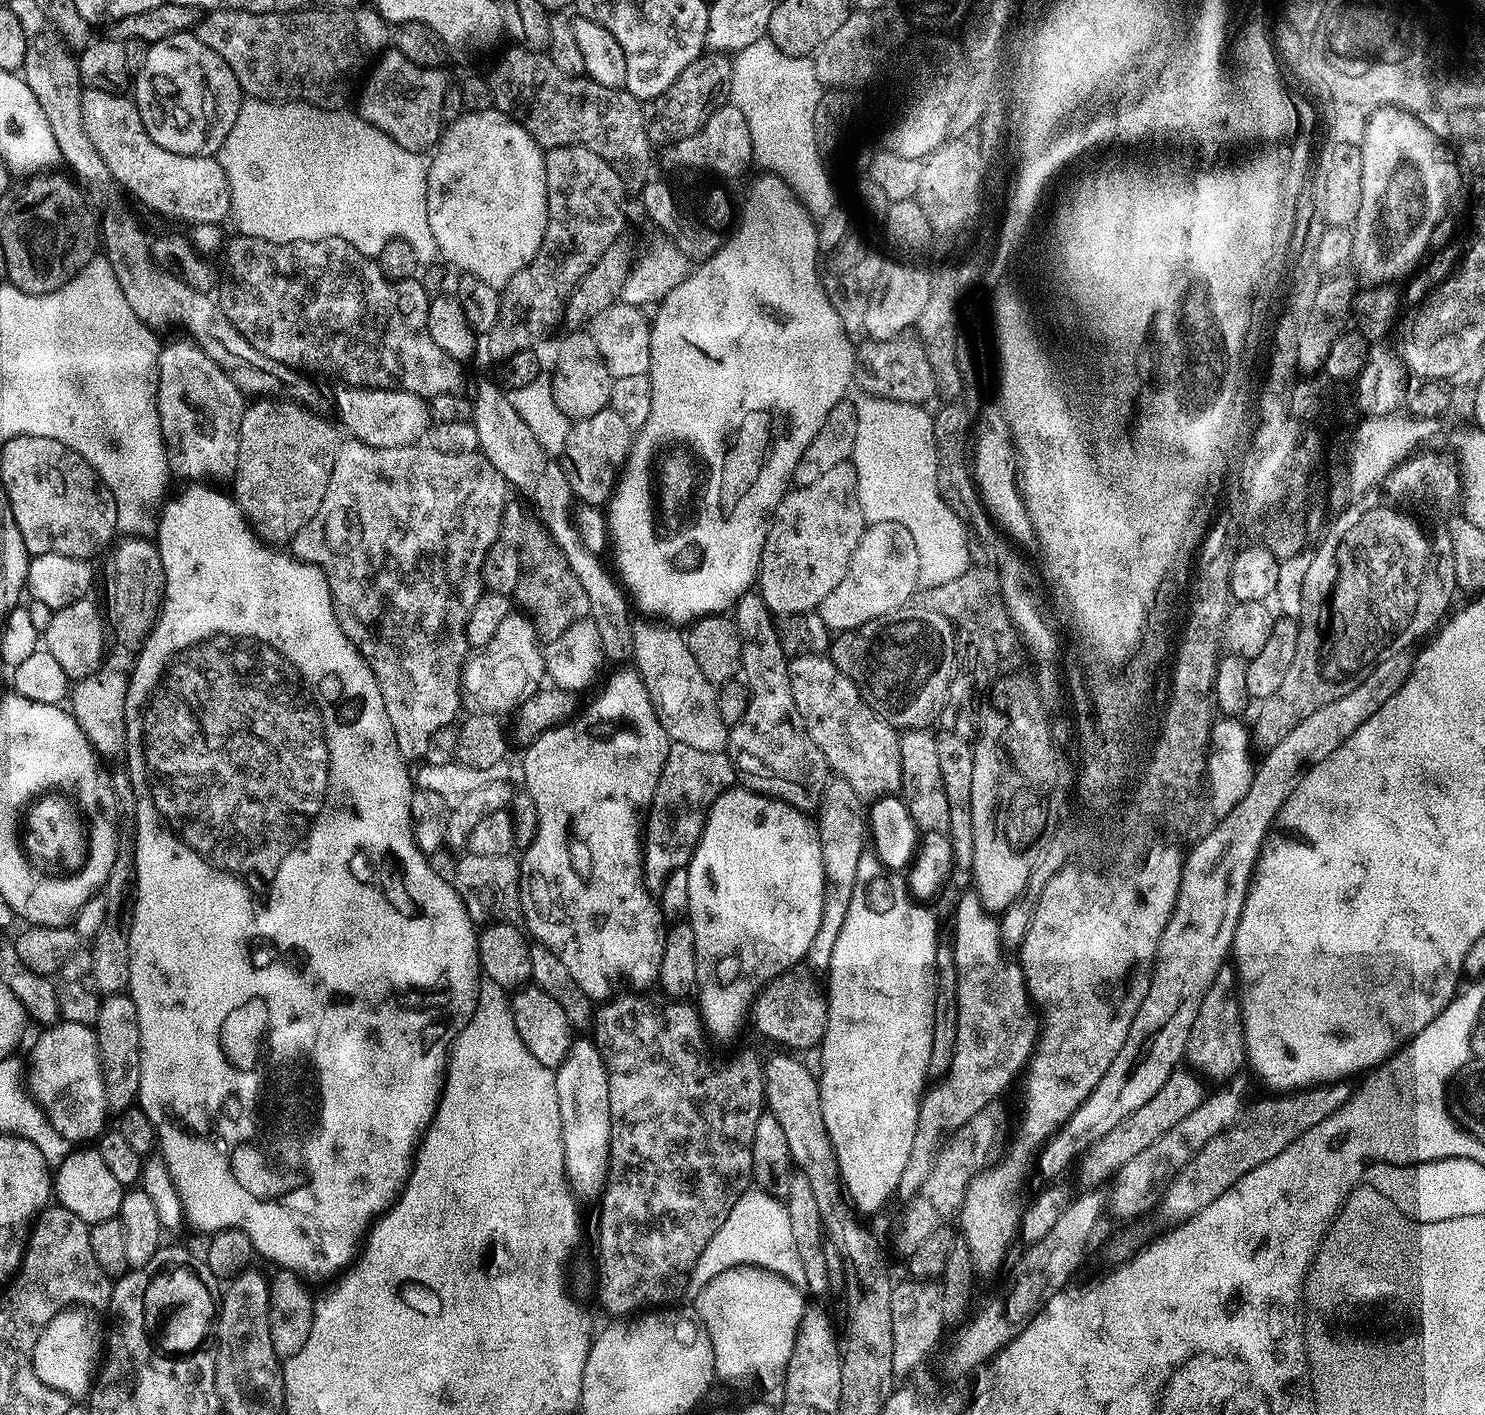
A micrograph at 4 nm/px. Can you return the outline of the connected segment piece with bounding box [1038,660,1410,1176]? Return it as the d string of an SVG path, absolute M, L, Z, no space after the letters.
M1392 660L1382 661L1372 671L1370 678L1362 682L1362 686L1338 698L1338 702L1322 706L1314 714L1310 714L1310 718L1300 722L1278 746L1267 753L1268 758L1261 766L1259 763L1253 771L1250 790L1246 790L1246 798L1242 798L1242 802L1238 802L1238 806L1234 806L1230 814L1219 817L1215 821L1217 824L1189 850L1188 854L1186 852L1183 857L1178 898L1166 930L1162 931L1162 938L1158 942L1150 983L1145 990L1145 1000L1141 1008L1132 1015L1132 1025L1126 1034L1126 1042L1122 1042L1122 1050L1118 1050L1118 1058L1114 1058L1110 1070L1102 1074L1102 1082L1094 1086L1086 1102L1082 1102L1082 1106L1074 1110L1074 1114L1064 1123L1064 1127L1041 1147L1038 1153L1038 1168L1040 1164L1040 1170L1044 1175L1062 1175L1071 1162L1073 1165L1073 1162L1082 1156L1091 1144L1098 1142L1098 1138L1110 1134L1110 1130L1114 1130L1114 1126L1118 1126L1122 1118L1134 1114L1134 1110L1139 1110L1144 1103L1150 1102L1150 1098L1154 1098L1154 1094L1162 1090L1166 1078L1170 1078L1170 1074L1177 1071L1179 1064L1176 1063L1179 1060L1183 1061L1186 1056L1184 1047L1190 1038L1190 1026L1194 1026L1194 1018L1198 1015L1198 1006L1202 1006L1202 998L1206 998L1206 990L1210 990L1210 982L1218 978L1218 970L1226 967L1234 934L1242 918L1242 906L1246 902L1248 888L1252 885L1252 875L1260 851L1264 848L1264 842L1276 823L1277 814L1282 810L1286 798L1294 794L1298 782L1306 773L1318 762L1326 762L1326 758L1330 758L1330 754L1334 754L1334 750L1338 750L1338 746L1342 746L1342 742L1346 742L1346 738L1350 738L1350 734L1354 734L1354 730L1358 730L1358 726L1362 726L1366 718L1374 718L1374 714L1378 714L1378 710L1382 710L1382 706L1386 706L1386 702L1394 698L1394 694L1404 685L1410 672L1409 666L1407 668L1404 664L1395 664Z

